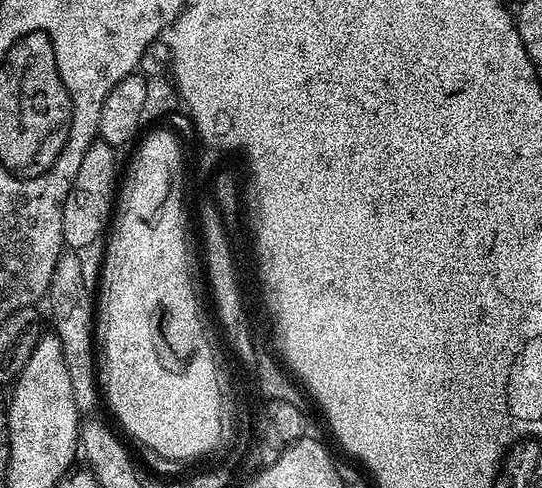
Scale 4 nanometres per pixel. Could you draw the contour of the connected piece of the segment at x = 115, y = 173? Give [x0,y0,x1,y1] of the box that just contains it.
[62,140,120,252]

